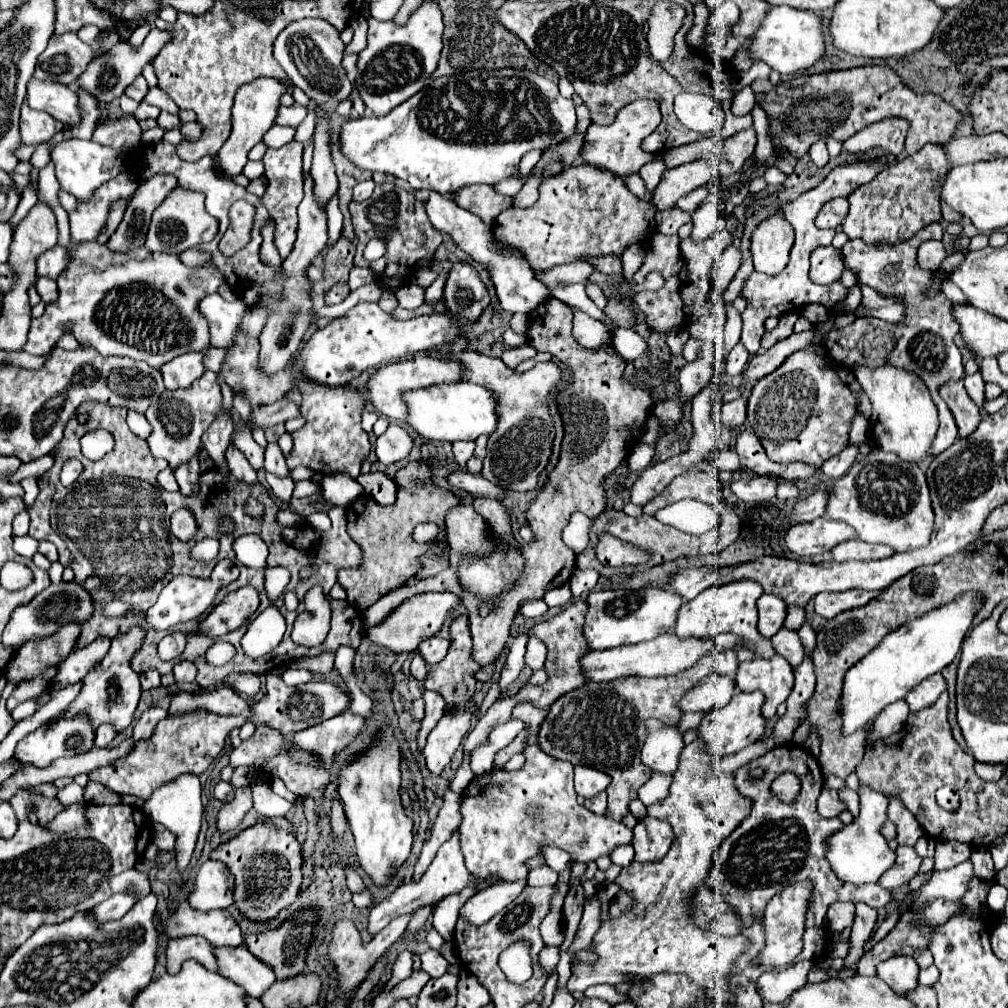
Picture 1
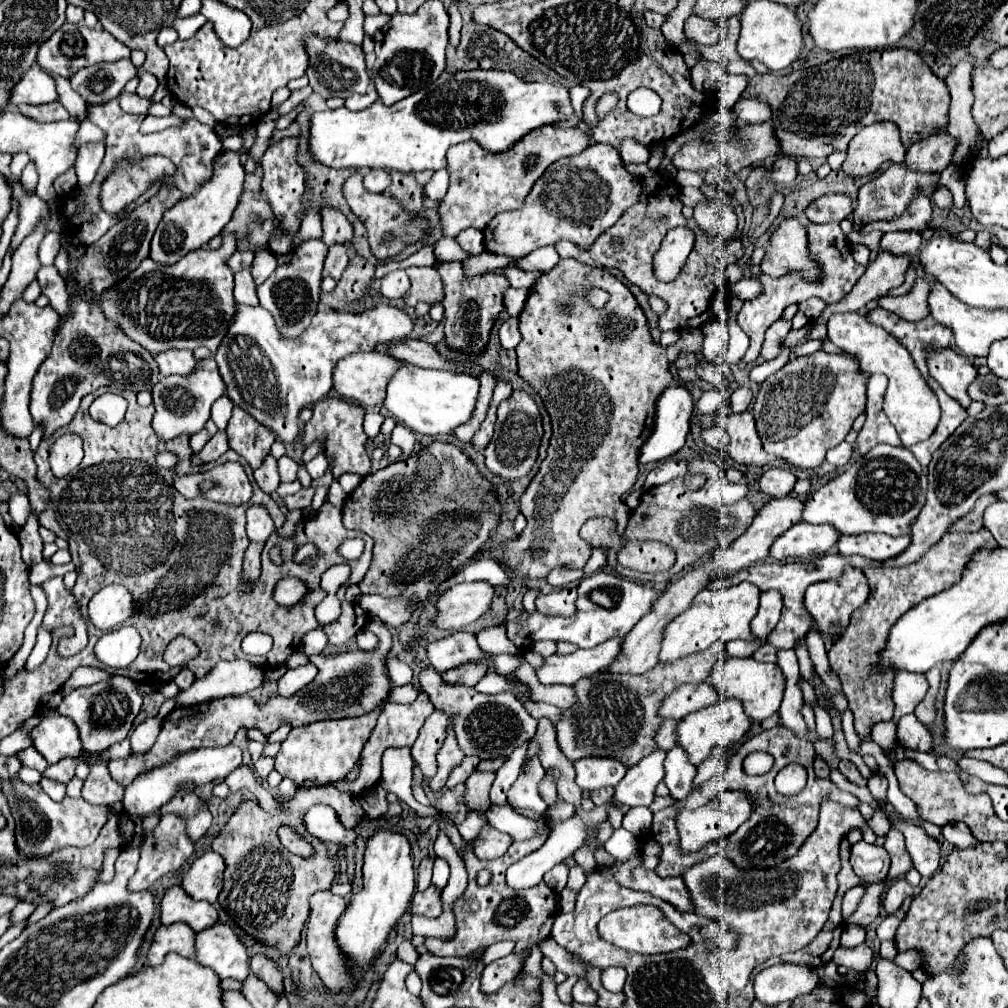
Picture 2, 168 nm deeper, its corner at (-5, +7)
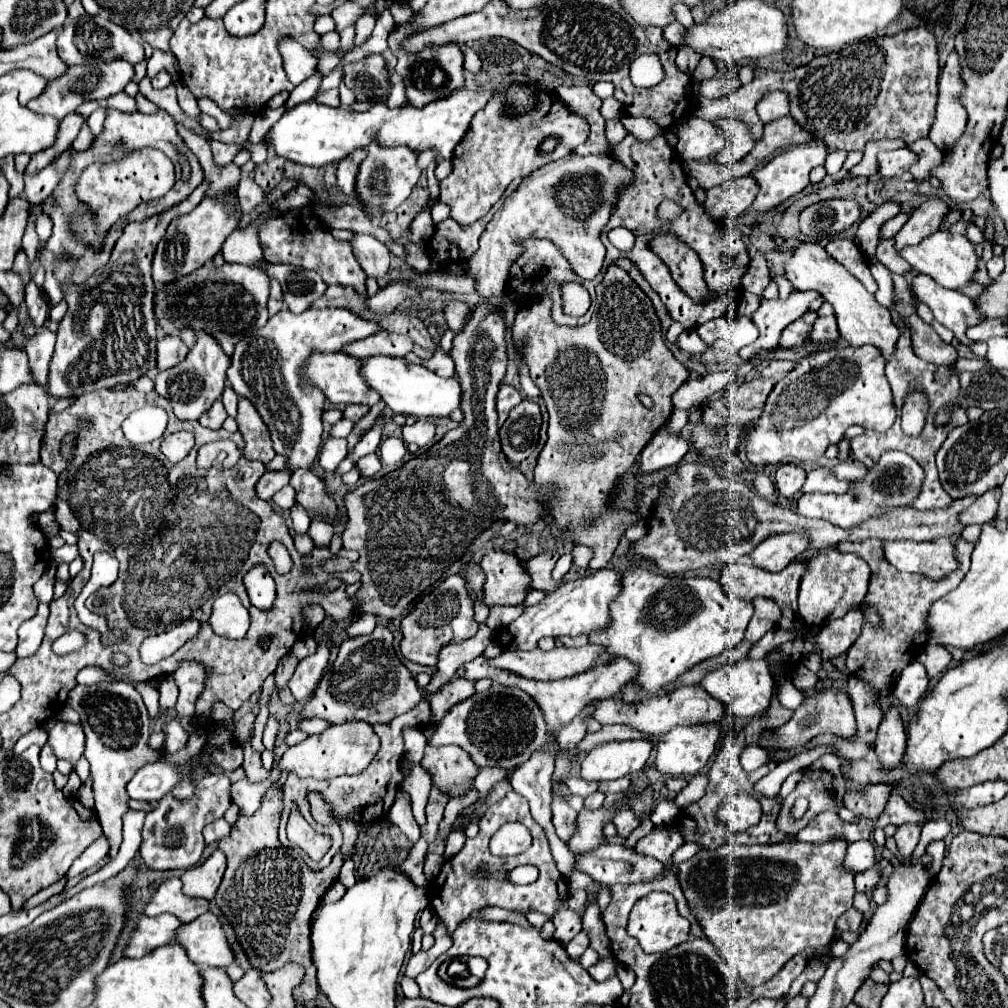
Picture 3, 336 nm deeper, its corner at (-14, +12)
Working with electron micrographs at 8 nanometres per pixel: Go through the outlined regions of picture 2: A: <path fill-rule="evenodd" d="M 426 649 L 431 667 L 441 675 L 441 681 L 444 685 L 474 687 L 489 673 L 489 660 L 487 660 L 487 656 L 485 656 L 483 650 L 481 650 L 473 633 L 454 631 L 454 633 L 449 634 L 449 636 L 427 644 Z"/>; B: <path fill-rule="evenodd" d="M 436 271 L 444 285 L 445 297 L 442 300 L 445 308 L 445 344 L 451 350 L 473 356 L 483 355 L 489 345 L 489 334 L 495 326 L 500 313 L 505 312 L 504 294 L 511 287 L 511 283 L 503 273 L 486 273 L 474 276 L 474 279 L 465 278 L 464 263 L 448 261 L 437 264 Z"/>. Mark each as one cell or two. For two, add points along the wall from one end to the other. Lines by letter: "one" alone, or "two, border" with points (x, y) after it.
A: two, border (487, 667), (473, 662), (465, 663), (447, 670), (441, 675)
B: one

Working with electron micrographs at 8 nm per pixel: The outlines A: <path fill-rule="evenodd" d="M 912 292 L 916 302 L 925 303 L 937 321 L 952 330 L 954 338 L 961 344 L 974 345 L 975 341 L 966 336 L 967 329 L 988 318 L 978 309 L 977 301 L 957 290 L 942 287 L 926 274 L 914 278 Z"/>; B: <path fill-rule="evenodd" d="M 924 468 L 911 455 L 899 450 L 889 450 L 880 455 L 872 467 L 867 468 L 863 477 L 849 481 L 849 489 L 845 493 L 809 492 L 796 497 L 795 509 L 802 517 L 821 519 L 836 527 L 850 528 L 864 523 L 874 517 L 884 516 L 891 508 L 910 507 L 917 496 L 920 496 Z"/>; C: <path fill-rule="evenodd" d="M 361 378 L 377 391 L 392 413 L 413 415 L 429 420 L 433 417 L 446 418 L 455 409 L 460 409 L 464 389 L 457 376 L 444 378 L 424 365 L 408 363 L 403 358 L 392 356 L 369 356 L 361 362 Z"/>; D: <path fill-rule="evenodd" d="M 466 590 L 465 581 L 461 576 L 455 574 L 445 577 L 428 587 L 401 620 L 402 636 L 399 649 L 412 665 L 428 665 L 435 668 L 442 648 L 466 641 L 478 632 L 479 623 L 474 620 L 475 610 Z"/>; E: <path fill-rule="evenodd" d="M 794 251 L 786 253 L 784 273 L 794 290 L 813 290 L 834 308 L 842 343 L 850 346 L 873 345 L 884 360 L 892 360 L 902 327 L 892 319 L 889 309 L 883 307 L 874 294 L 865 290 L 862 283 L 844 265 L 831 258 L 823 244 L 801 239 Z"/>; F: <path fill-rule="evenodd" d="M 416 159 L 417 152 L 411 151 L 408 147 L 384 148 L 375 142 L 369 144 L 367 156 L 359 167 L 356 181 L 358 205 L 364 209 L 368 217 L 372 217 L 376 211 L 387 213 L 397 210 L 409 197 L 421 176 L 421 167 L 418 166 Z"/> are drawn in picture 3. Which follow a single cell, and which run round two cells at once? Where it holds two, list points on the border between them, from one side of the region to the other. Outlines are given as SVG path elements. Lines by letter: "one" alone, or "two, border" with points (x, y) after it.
A: one
B: one
C: one
D: one
E: one
F: one

